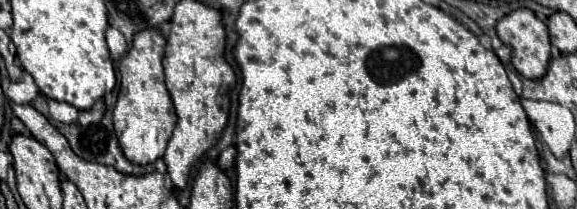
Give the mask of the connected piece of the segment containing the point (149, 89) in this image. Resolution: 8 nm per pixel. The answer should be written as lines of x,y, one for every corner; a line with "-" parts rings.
146,30
134,36
130,52
120,60
120,96
114,106
114,132
122,154
132,164
152,164
164,156
166,144
176,126
176,112
172,112
172,100
164,84
162,52
166,40
160,36
160,30

